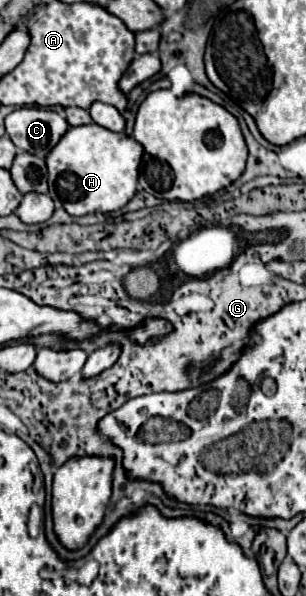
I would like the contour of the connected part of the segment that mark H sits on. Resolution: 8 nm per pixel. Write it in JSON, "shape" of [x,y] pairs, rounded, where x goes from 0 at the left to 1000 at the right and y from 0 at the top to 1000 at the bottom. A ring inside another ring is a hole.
{"shape":[[[317,206],[225,213],[212,230],[167,250],[154,260],[160,284],[160,327],[173,337],[193,337],[225,361],[284,361],[284,357],[369,357],[395,351],[441,324],[448,324],[448,297],[454,297],[454,270],[467,260],[467,247],[408,223],[356,220]]]}

